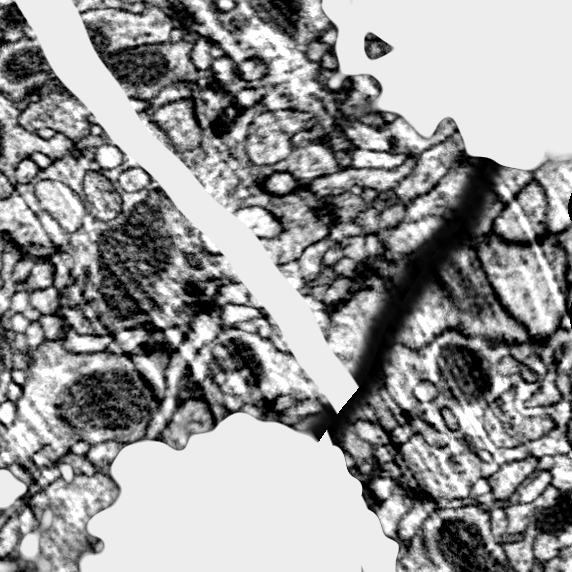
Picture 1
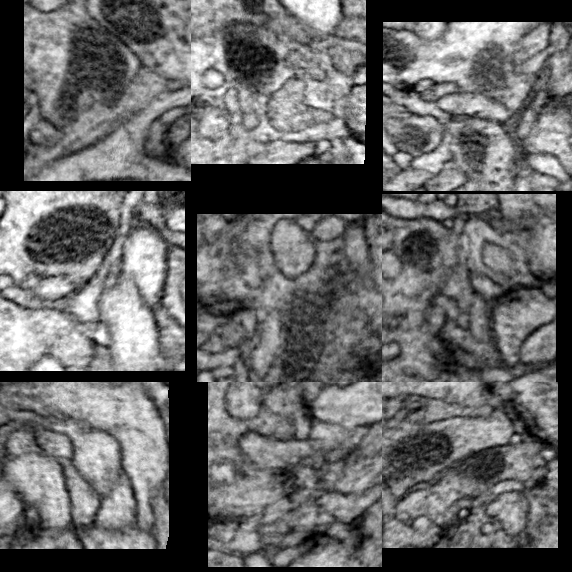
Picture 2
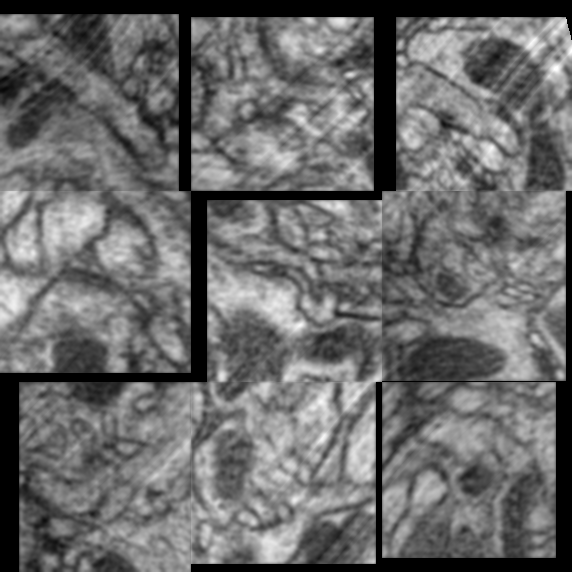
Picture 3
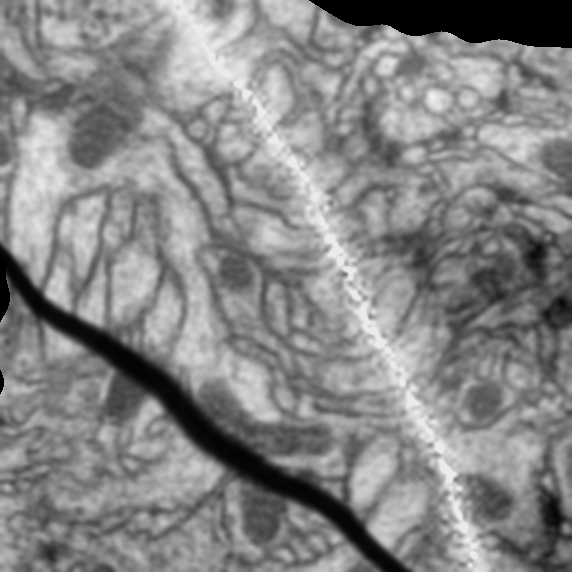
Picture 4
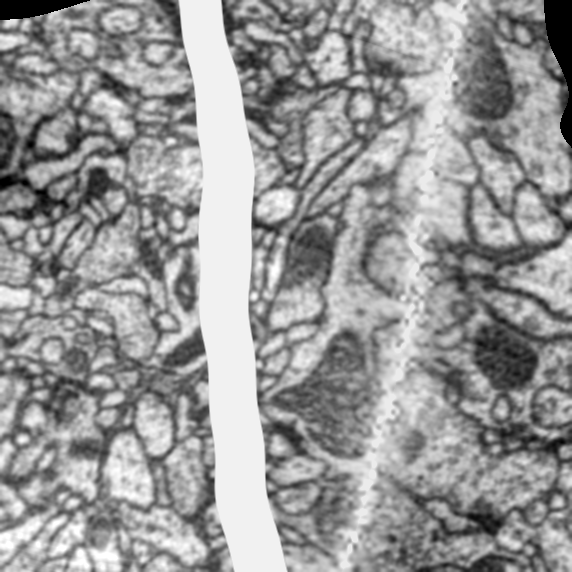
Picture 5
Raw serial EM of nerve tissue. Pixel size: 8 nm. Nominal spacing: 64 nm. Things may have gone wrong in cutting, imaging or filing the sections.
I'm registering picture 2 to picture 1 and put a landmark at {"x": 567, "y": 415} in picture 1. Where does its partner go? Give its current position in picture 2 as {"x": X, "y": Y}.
{"x": 347, "y": 110}

